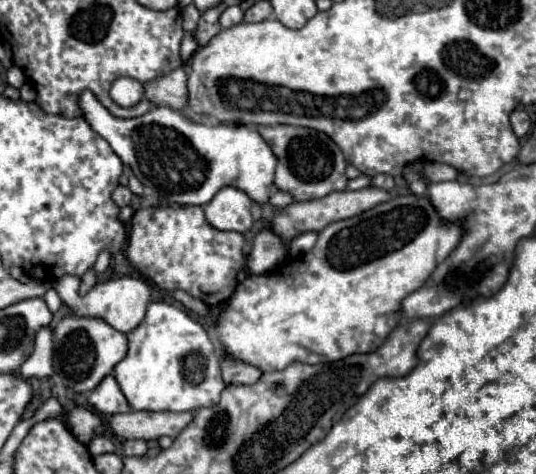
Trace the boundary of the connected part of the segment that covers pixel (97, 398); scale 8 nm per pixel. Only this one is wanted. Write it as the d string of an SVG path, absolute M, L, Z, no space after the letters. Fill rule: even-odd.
M114 376L104 378L104 382L100 382L100 386L96 386L96 390L90 392L88 402L102 414L112 416L118 412L130 412L130 404L126 400L126 396L122 394L122 390L118 388L118 382L114 380Z

